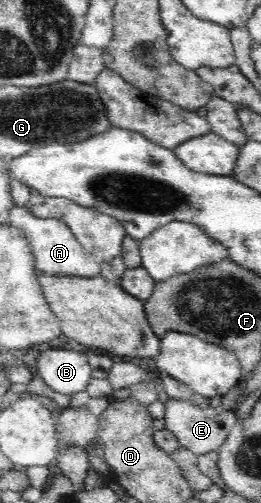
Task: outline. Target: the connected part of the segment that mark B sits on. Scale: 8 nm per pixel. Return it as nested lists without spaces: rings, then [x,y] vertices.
[[[50,348],[36,359],[37,373],[53,392],[73,395],[87,391],[93,369],[87,354],[64,348]]]

